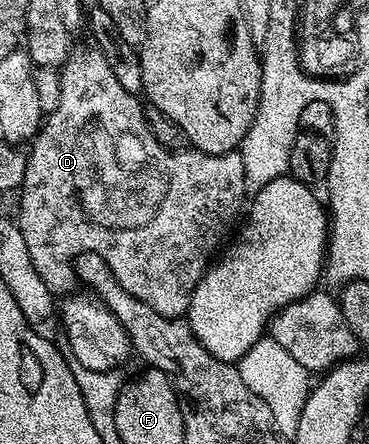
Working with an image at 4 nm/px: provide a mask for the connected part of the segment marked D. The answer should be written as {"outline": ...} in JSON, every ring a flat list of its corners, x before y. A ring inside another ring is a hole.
{"outline":[[95,45,84,47,81,51,80,48,73,50,64,66,59,68,59,73,62,97,58,97,58,109,47,112,46,118,41,122,40,130,36,133,36,138,31,140,32,152,30,150,27,152,26,173,22,185,18,188,18,196,20,195,18,226,22,233,22,241,26,241,26,249,30,249,30,261,34,261,34,269,38,269,38,277,42,277,42,281,46,281,53,296,67,296,75,288,72,286,77,286,78,283,74,266,76,258,87,251,98,253,98,257,102,257,106,261,106,265,110,265,118,285,122,285,122,289,126,289,126,293,138,297,138,301,150,305,163,315,187,316,190,297,194,293,198,281,208,270,214,256,221,250,222,244,225,242,224,234,231,229,232,222,236,218,238,218,237,220,241,218,242,208,246,203,246,165,242,163,239,150,227,151,225,155,207,155,205,151,195,149,168,151,158,143,154,133,151,132,151,125,147,123,144,116,145,104,139,103,133,92,122,89,118,77,114,77,114,69,110,69,110,61,106,61,100,48]]}

